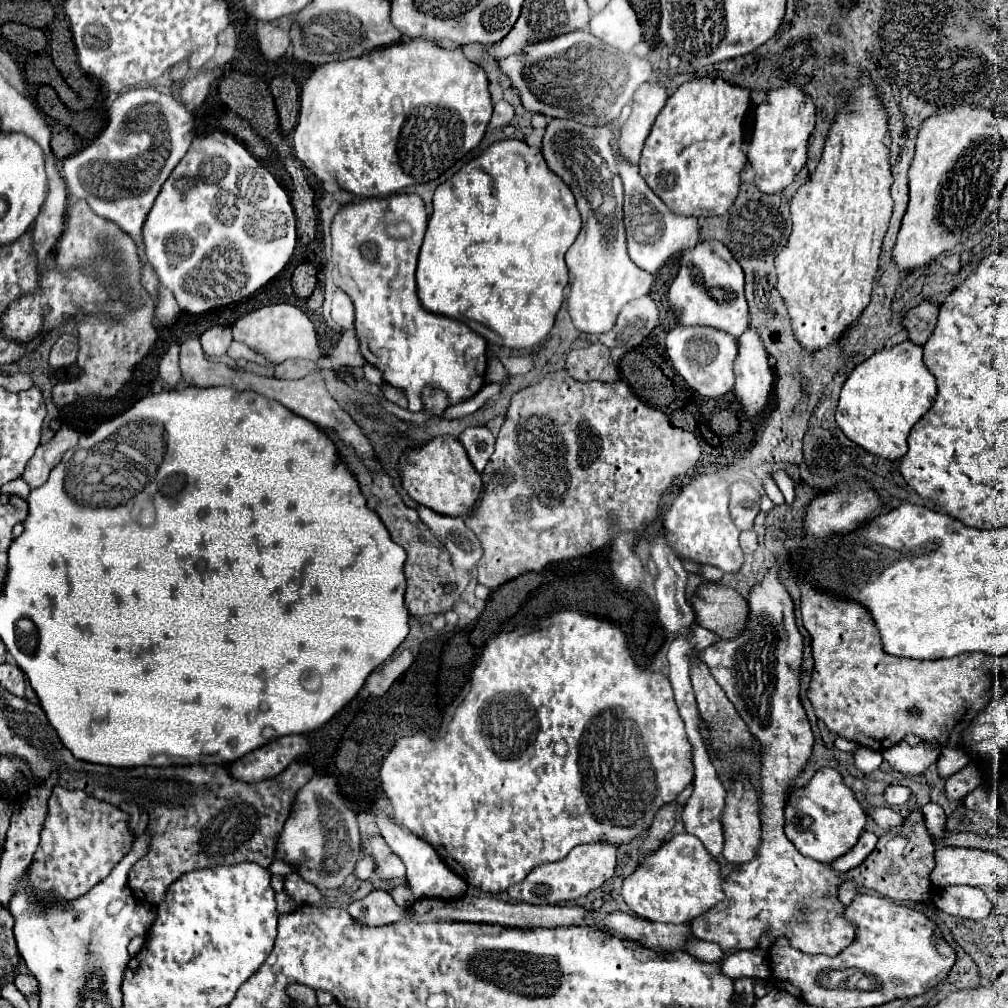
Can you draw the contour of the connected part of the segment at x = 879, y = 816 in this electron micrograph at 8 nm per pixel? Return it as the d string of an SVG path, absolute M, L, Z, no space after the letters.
M878 807L878 809L870 811L870 815L878 823L878 827L882 827L884 831L894 829L894 827L902 827L902 823L906 823L906 819L900 813L892 811L890 807Z

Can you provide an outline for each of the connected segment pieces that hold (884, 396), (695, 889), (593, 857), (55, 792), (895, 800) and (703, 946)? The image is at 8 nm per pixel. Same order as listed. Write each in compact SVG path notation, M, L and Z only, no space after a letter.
M908 339L874 353L854 367L840 393L836 423L850 441L872 455L900 459L908 451L906 439L910 429L932 407L936 393L938 385L922 361L922 347L916 347L916 343Z
M688 833L664 841L648 859L622 881L622 897L632 913L660 923L684 923L706 913L724 899L720 863L704 851L704 845Z
M590 843L574 847L562 861L538 865L528 873L528 877L508 889L508 895L514 901L530 903L530 905L554 905L562 901L572 901L586 895L592 889L602 887L612 875L616 867L616 845L610 843Z
M60 785L52 789L48 799L48 819L40 833L40 843L30 865L30 881L34 895L44 897L52 893L56 899L76 899L102 881L114 865L130 851L132 841L126 827L128 815L106 803L98 801L84 791L68 791Z
M890 785L884 793L884 797L890 805L904 805L910 799L910 795L912 795L912 791L904 785Z
M692 941L690 943L690 947L686 947L686 953L690 953L690 955L698 955L700 959L704 959L704 961L718 961L718 959L722 959L724 957L724 953L722 953L722 949L720 949L720 945L716 945L716 943L708 943L708 941Z

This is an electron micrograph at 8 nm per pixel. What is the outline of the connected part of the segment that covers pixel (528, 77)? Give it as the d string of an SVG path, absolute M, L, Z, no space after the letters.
M572 31L550 41L528 45L524 47L524 51L524 57L506 57L498 61L500 69L510 75L512 85L520 91L524 107L532 113L544 113L548 117L568 117L584 125L604 125L614 121L620 115L622 107L632 101L632 95L638 91L638 87L652 75L650 61L616 51L606 43L600 43L600 39L596 39L588 31Z

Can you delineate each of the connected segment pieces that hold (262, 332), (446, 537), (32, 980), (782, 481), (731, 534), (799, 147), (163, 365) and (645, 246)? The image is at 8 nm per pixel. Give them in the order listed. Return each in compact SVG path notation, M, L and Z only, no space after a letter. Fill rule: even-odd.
M274 303L256 309L254 313L238 319L232 327L232 333L236 341L246 343L248 347L252 347L252 351L266 357L272 363L282 363L286 359L316 361L320 357L318 335L314 331L312 321L306 317L304 311L300 311L296 305L290 303Z
M418 507L418 513L430 531L440 539L444 549L450 551L452 565L472 571L482 559L482 545L474 531L468 529L460 517L446 517L426 507Z
M16 973L14 985L18 987L18 991L20 991L22 995L36 995L36 993L38 993L38 983L36 983L36 977L32 977L32 975Z
M779 470L774 472L771 478L781 490L785 502L789 505L792 504L792 497L794 497L795 484L791 477L788 475L788 473L785 470Z
M700 475L680 491L664 517L664 529L668 543L674 547L676 555L684 559L716 565L724 573L732 573L742 567L744 553L738 545L740 531L728 513L728 485L716 475Z
M798 87L774 89L766 95L764 103L756 107L756 131L752 135L747 158L754 169L754 183L758 191L764 191L766 195L774 195L776 191L786 189L794 181L794 177L806 163L806 141L814 129L814 123L816 123L816 107L812 99L806 93L802 93Z
M172 345L166 357L162 357L158 373L162 381L166 381L170 387L176 387L176 383L180 383L182 377L180 377L180 367L178 367L178 345Z
M620 159L618 173L624 183L624 225L628 237L628 253L640 269L656 273L660 267L668 263L672 255L682 255L684 251L690 251L690 247L696 247L696 243L700 243L698 219L680 217L674 211L670 211L640 177L638 167Z

